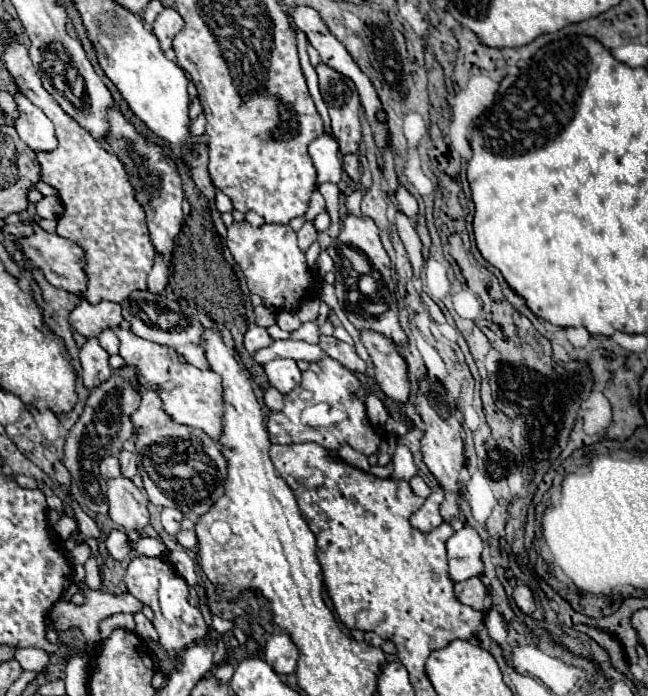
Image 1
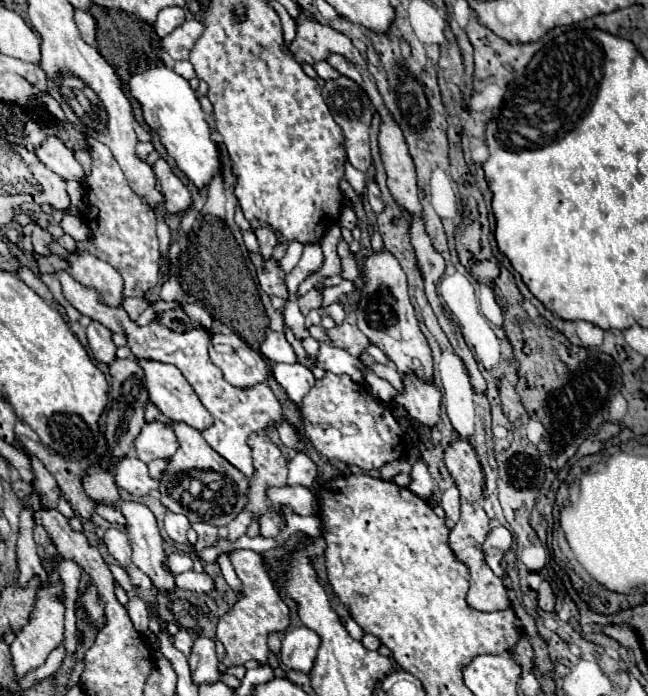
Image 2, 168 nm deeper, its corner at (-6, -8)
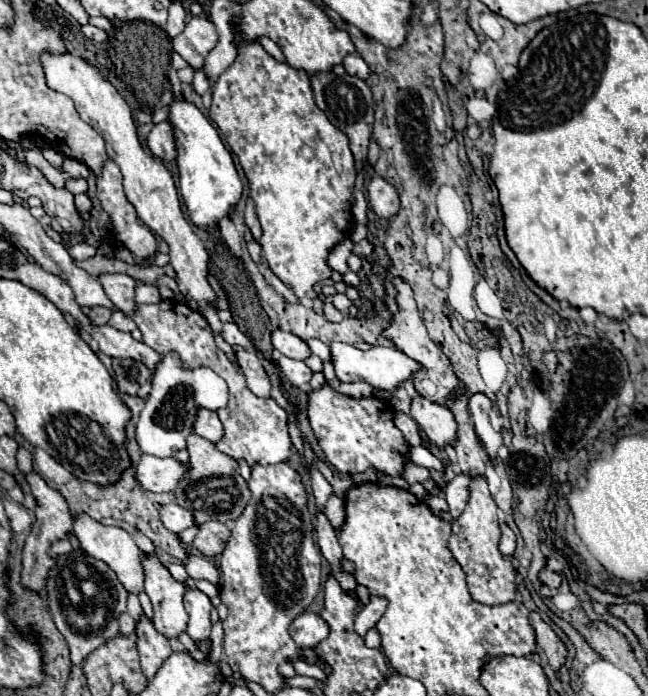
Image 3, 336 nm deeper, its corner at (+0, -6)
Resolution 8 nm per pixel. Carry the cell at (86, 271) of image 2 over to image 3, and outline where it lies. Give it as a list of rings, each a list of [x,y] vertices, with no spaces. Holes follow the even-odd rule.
[[[104,273],[100,275],[100,285],[104,287],[104,293],[120,311],[132,313],[136,309],[136,303],[134,303],[136,281],[132,277],[120,275],[120,273]]]

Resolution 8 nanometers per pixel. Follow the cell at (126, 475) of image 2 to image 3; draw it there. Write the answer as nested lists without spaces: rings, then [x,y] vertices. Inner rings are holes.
[[[142,455],[134,471],[134,479],[138,481],[138,485],[144,491],[152,493],[172,491],[182,475],[184,475],[182,463],[174,461],[172,457],[160,459],[154,455]]]

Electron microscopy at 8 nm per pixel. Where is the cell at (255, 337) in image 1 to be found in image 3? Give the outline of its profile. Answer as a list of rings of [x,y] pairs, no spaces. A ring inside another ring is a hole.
[[[280,329],[272,331],[272,347],[290,359],[306,359],[310,355],[308,345],[300,337],[292,333],[284,333]]]

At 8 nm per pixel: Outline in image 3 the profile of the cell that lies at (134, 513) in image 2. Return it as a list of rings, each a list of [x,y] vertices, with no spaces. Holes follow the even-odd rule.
[[[142,553],[142,569],[146,577],[144,591],[154,605],[152,623],[162,635],[176,639],[188,623],[188,613],[182,603],[186,587],[170,575],[170,571],[160,563],[156,553]]]

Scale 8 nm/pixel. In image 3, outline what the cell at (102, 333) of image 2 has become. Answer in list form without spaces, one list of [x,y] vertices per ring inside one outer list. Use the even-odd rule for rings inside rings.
[[[92,307],[90,313],[88,313],[88,317],[90,317],[90,321],[94,321],[94,325],[106,325],[108,319],[110,319],[110,315],[112,313],[106,307]]]

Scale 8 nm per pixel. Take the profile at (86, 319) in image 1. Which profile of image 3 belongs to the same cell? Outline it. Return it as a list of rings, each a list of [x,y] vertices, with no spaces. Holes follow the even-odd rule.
[[[138,283],[136,285],[136,303],[158,303],[160,295],[158,295],[158,287],[156,285],[144,285]]]

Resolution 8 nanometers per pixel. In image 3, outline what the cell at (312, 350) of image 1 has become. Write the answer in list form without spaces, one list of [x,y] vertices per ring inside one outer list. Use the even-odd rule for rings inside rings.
[[[330,343],[328,347],[330,347],[330,353],[332,353],[336,377],[342,383],[366,381],[374,389],[386,389],[386,391],[392,393],[402,381],[412,379],[412,373],[420,369],[420,365],[416,361],[412,361],[410,357],[406,357],[404,353],[400,353],[394,347],[370,347],[368,351],[360,351],[354,345],[346,345],[346,343]]]

